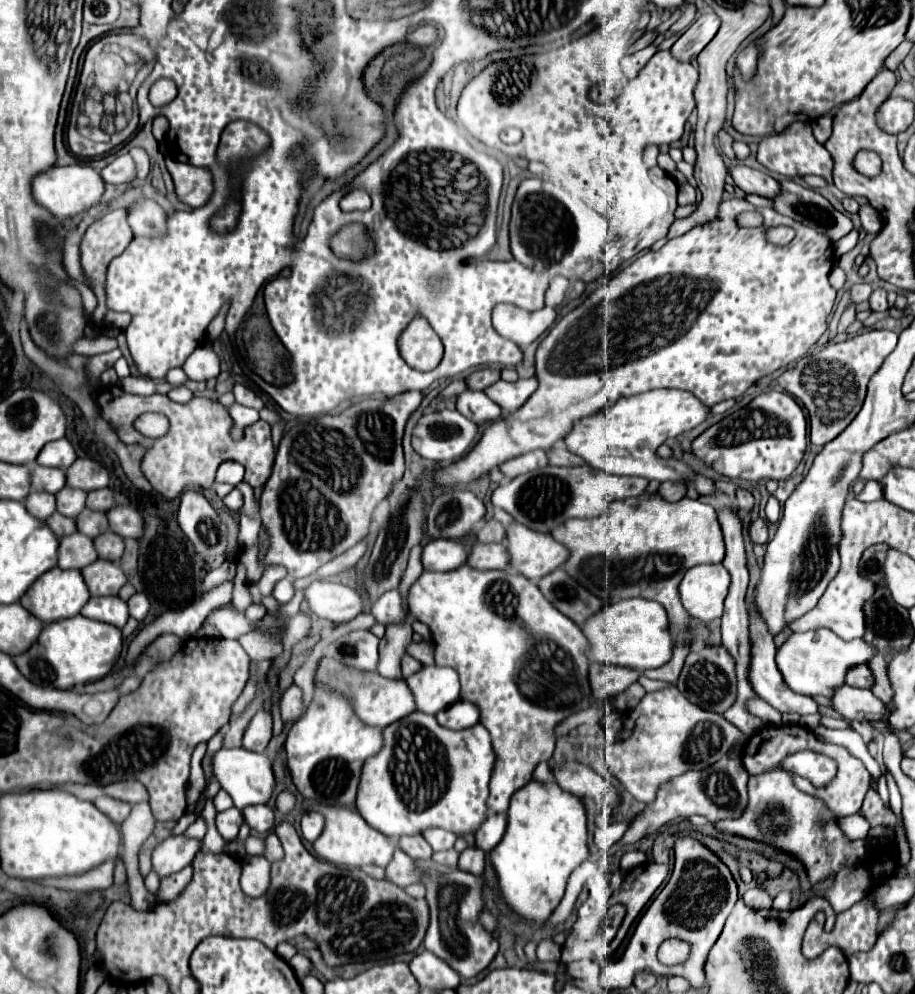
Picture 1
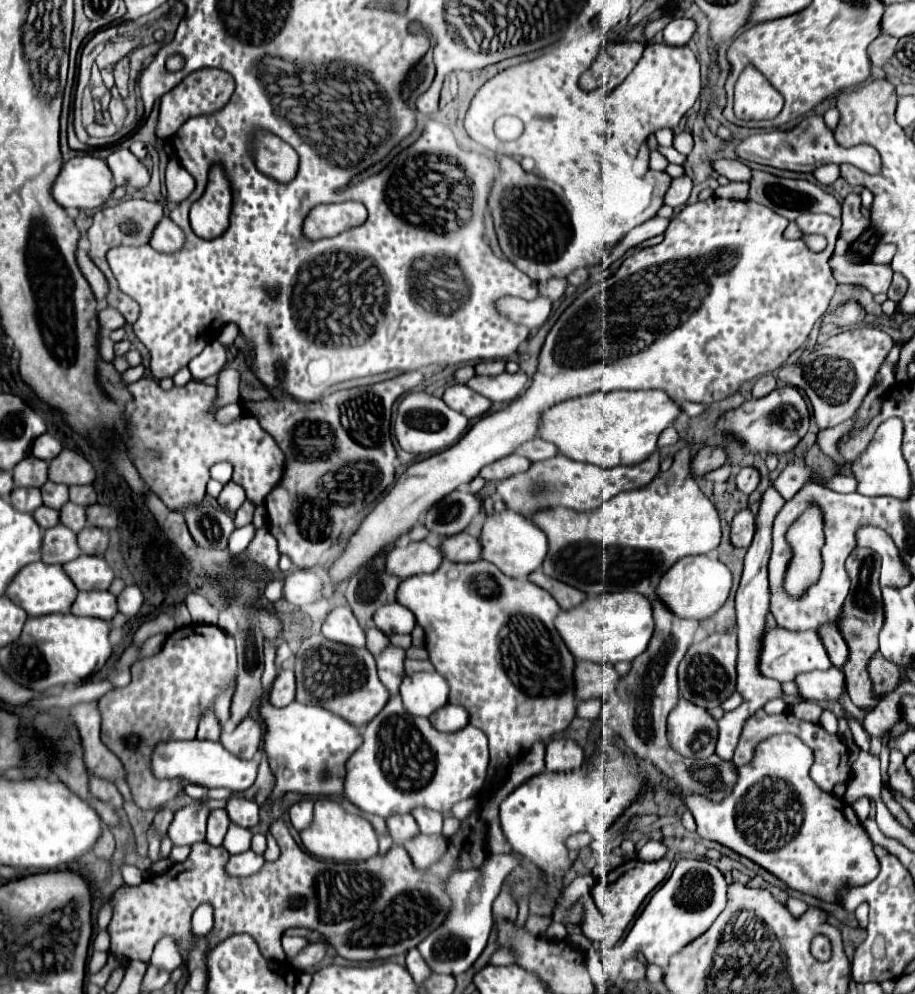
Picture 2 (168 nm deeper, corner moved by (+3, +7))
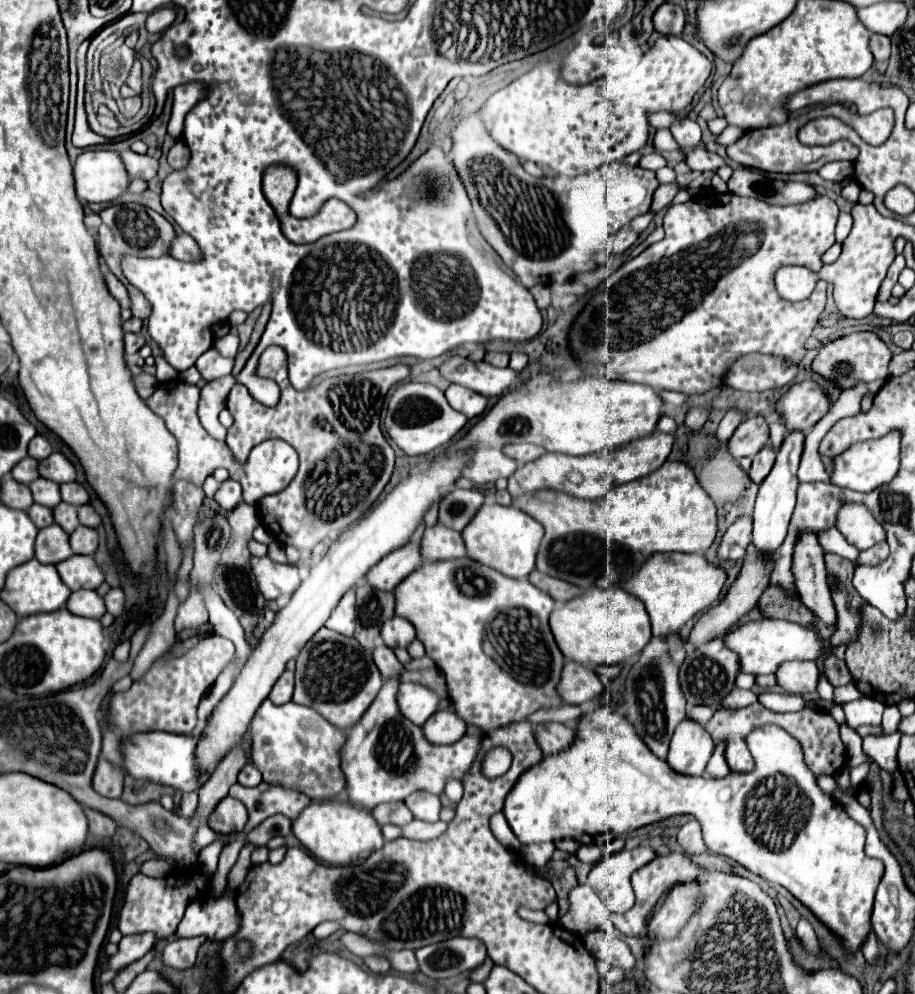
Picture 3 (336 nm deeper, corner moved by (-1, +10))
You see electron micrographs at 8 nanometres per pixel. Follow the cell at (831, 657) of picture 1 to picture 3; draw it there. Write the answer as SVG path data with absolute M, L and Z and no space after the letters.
M763 618L759 622L747 622L733 632L725 636L727 648L739 654L741 658L741 670L749 674L775 674L781 666L781 662L789 660L803 660L803 662L817 662L825 654L823 640L817 636L817 632L809 626L801 626L797 622L787 620L773 620Z

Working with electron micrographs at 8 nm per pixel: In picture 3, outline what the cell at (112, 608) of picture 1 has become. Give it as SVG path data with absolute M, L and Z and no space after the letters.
M95 590L73 592L67 600L67 610L73 614L79 614L79 616L97 618L97 620L107 612L103 596L99 596Z

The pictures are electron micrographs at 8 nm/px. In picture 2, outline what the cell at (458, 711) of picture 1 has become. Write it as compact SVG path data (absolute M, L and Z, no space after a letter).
M449 703L445 707L441 707L441 711L435 711L429 717L433 727L437 727L439 731L445 731L445 733L459 731L461 727L467 725L467 719L469 719L469 715L461 705L449 705Z

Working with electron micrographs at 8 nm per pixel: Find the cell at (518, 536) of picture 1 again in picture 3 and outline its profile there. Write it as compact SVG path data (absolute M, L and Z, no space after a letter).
M483 504L471 524L467 524L463 530L467 554L481 564L497 568L509 578L527 578L535 570L541 538L543 526L537 520L533 520L527 512L517 510L515 506L501 504Z

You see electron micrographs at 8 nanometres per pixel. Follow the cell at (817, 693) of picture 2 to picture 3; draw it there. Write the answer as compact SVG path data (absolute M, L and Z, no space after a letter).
M805 662L781 664L775 676L779 686L789 694L803 696L807 692L815 692L819 684L819 668L815 664L805 664Z

